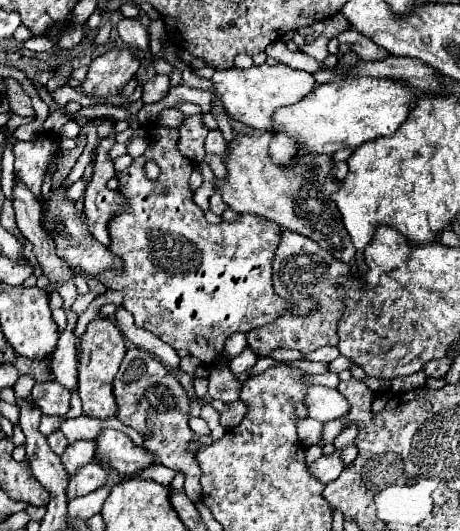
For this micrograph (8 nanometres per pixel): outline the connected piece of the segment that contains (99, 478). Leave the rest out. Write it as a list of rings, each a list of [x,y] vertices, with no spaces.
[[[90,462],[82,466],[74,476],[70,476],[66,494],[68,494],[68,500],[74,500],[78,496],[86,496],[94,492],[100,486],[114,486],[116,482],[122,482],[124,478],[132,478],[132,476],[134,474],[120,476],[118,472],[104,472],[104,470],[98,470],[96,462]]]

